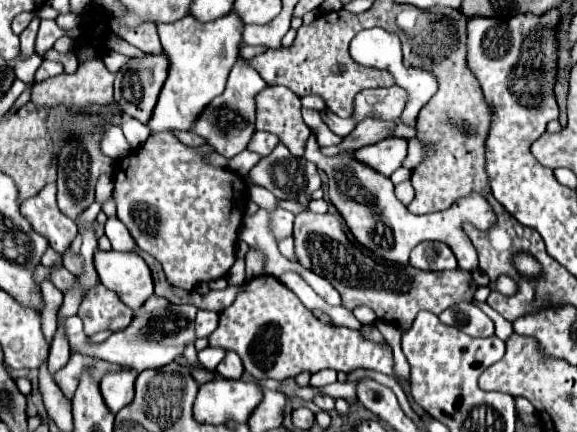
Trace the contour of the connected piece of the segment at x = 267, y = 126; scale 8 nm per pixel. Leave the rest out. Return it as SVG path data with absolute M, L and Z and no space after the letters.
M268 87L256 97L256 129L280 137L292 155L304 157L310 127L302 121L300 99L286 87Z

